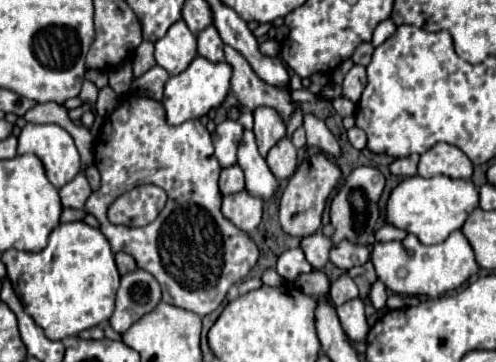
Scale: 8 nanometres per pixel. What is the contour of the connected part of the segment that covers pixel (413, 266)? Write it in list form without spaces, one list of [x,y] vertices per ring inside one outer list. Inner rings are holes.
[[[453,231],[443,243],[437,243],[437,245],[423,245],[415,235],[407,235],[401,241],[375,243],[371,251],[371,259],[375,265],[377,277],[385,283],[389,291],[399,293],[399,295],[439,297],[447,291],[461,287],[465,281],[469,281],[471,275],[479,271],[473,249],[461,231]],[[401,267],[407,269],[405,277],[397,275]]]

